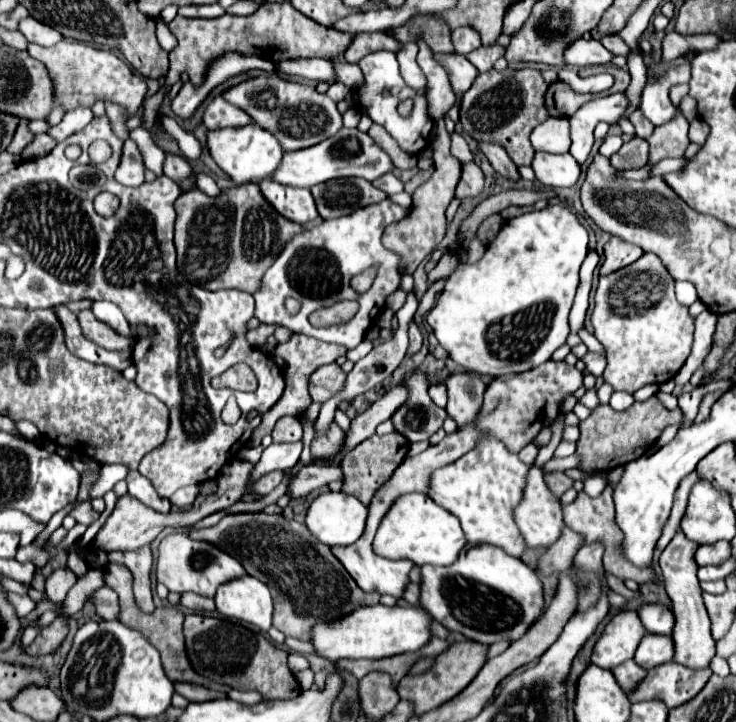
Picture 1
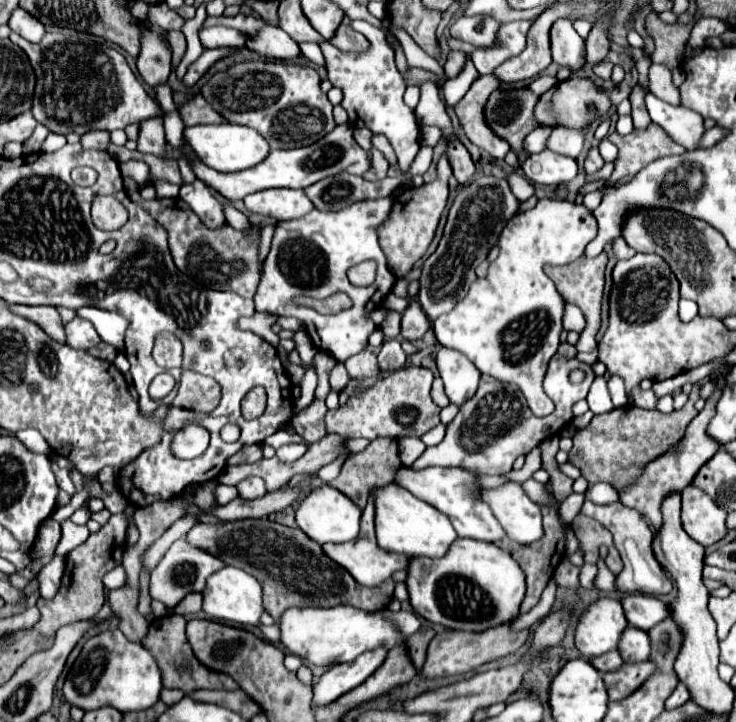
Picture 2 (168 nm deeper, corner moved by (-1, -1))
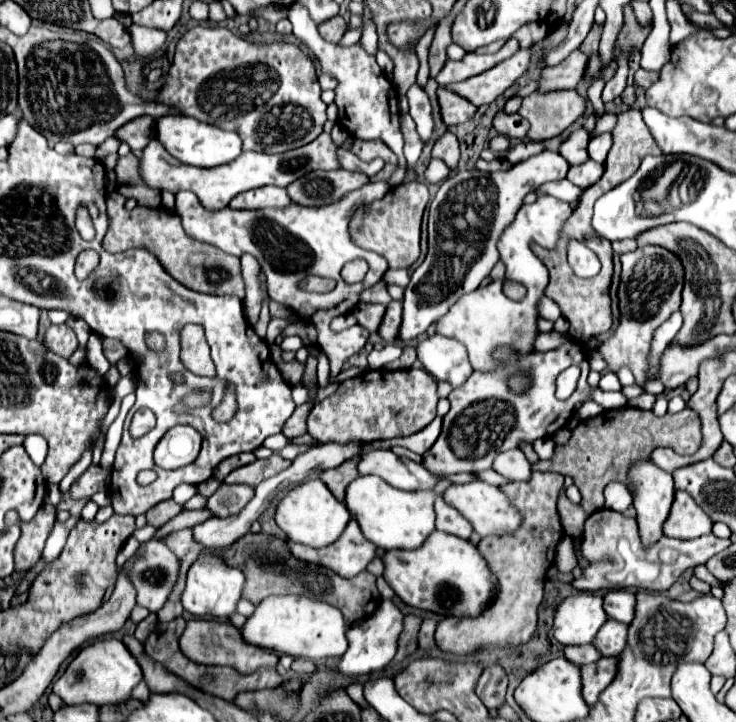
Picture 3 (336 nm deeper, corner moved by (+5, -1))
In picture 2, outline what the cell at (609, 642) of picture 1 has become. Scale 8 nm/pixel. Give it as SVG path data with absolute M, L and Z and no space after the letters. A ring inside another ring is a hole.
M599 598L591 602L579 616L575 626L575 646L581 654L599 656L617 650L623 630L629 626L621 602L613 598Z

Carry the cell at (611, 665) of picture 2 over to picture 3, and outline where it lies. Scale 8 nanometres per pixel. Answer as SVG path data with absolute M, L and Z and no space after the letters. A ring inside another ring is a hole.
M565 646L565 658L577 666L585 666L601 660L603 654L595 646Z

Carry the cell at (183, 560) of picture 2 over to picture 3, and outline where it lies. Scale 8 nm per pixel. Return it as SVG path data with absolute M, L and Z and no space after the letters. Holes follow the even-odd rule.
M147 542L147 558L137 562L131 572L137 590L137 604L151 612L159 612L177 582L179 568L181 560L165 542Z

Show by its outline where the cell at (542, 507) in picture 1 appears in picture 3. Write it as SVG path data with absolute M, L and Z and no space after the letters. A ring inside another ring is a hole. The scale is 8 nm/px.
M471 482L471 484L453 484L445 490L447 502L451 502L455 508L459 508L469 522L473 524L475 532L479 536L505 536L519 530L523 522L523 514L511 504L511 500L503 494L501 488L491 486L487 482Z

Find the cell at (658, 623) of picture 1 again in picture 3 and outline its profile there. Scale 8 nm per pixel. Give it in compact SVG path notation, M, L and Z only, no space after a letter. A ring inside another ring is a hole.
M613 590L613 592L607 592L603 598L603 608L607 610L607 616L627 626L635 618L635 604L637 604L637 598L631 590Z

